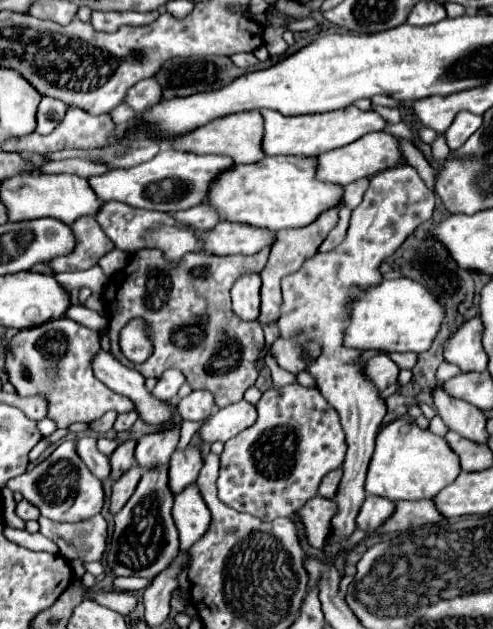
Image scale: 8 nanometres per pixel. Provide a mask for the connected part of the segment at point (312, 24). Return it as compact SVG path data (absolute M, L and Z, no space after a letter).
M305 18L289 22L287 24L287 30L292 32L307 31L317 27L317 25L318 24L313 19Z

